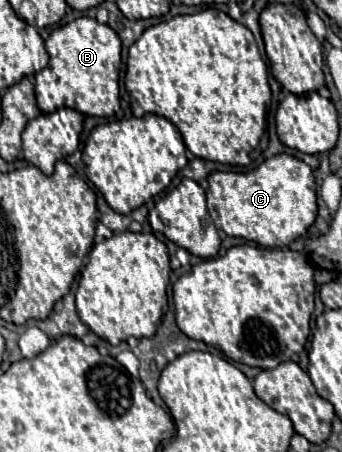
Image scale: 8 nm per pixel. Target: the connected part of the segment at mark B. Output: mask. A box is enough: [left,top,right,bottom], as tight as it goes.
[36,16,120,116]

